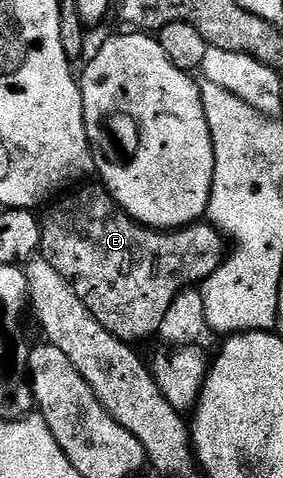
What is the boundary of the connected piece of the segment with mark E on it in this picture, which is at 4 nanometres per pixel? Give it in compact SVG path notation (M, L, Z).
M82 187L75 189L80 191L72 190L63 197L68 199L60 198L56 207L46 208L47 216L42 216L39 236L45 261L49 261L49 265L53 265L53 269L57 269L57 273L61 273L61 277L73 285L73 293L85 301L85 309L89 309L89 313L101 321L105 330L118 339L136 341L135 339L147 339L150 335L160 334L169 307L177 301L179 294L184 289L202 285L223 264L229 254L228 240L218 227L212 227L207 221L192 223L189 227L175 229L170 233L148 229L136 223L115 202L106 187Z

